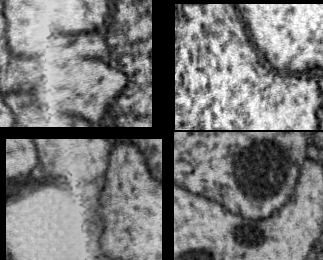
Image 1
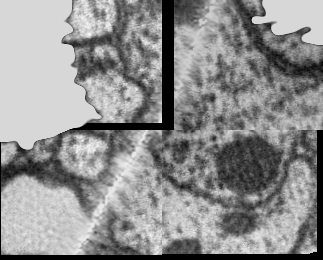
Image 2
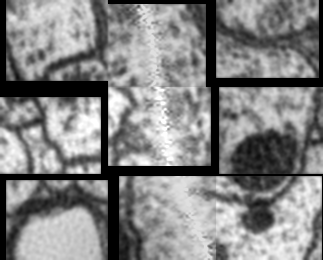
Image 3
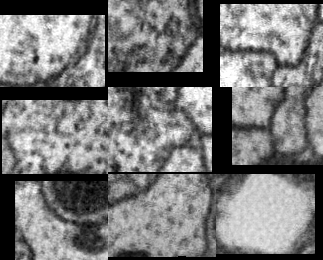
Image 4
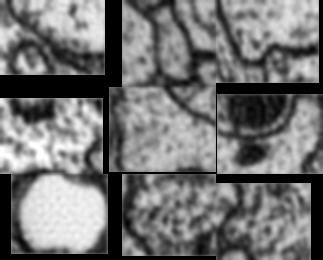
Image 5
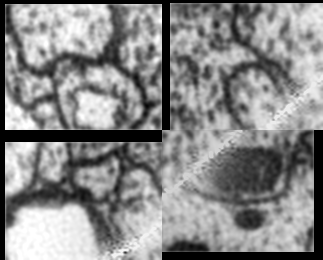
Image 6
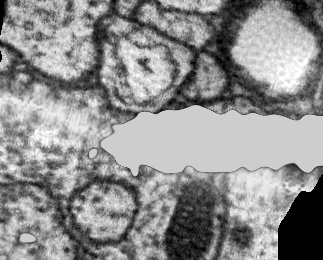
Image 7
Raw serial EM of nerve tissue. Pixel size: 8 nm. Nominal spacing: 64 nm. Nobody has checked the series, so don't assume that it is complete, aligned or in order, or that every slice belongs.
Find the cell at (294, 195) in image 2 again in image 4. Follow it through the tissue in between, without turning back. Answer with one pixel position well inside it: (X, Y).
(142, 238)

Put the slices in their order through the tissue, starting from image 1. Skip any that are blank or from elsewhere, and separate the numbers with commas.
1, 2, 3, 4, 5, 6, 7

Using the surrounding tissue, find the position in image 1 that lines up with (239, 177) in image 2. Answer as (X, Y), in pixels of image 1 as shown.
(253, 185)

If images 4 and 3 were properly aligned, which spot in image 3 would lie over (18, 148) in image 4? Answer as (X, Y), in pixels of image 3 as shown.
(310, 105)

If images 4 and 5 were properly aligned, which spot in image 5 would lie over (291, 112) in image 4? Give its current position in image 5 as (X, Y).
(165, 34)

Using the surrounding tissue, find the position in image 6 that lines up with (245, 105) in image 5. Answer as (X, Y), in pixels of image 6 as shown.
(235, 170)

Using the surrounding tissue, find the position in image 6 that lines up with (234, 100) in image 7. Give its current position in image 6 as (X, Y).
(119, 208)

